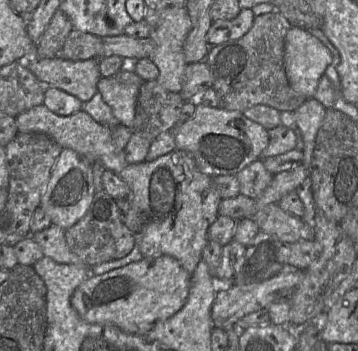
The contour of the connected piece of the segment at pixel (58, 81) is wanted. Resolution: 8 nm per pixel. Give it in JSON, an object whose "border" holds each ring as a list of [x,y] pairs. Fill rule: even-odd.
{"border":[[[30,57],[28,68],[46,86],[55,87],[87,102],[98,92],[99,59],[66,60]]]}

